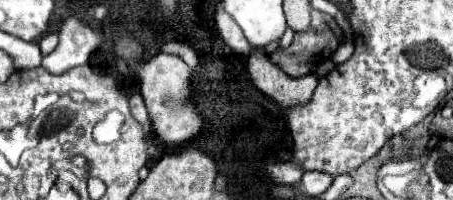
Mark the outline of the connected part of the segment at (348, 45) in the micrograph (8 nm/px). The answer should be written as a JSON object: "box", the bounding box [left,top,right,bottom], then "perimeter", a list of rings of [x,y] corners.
{"box":[333,40,353,64],"perimeter":[[[349,40],[349,42],[343,42],[343,44],[335,50],[335,54],[333,54],[333,62],[335,62],[335,64],[341,64],[341,62],[345,62],[351,54],[353,54],[353,42],[351,42],[351,40]]]}

